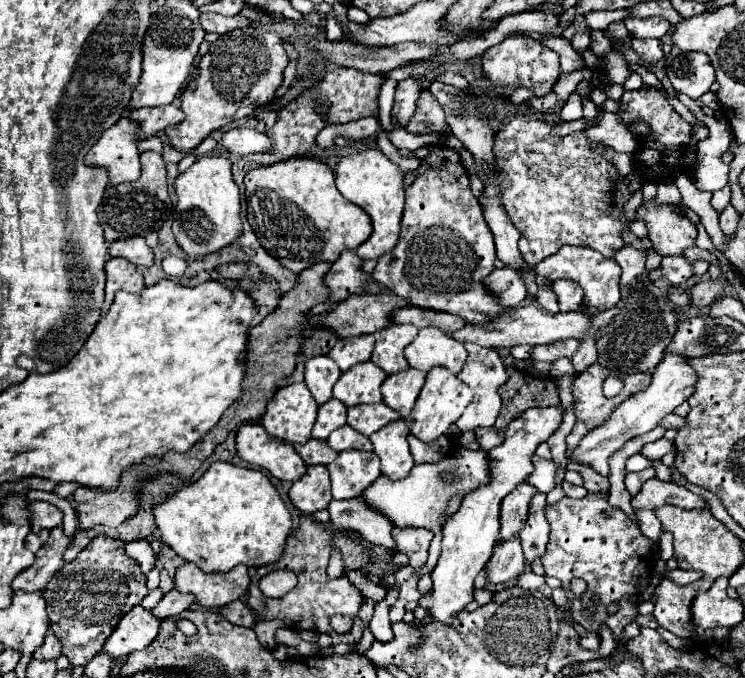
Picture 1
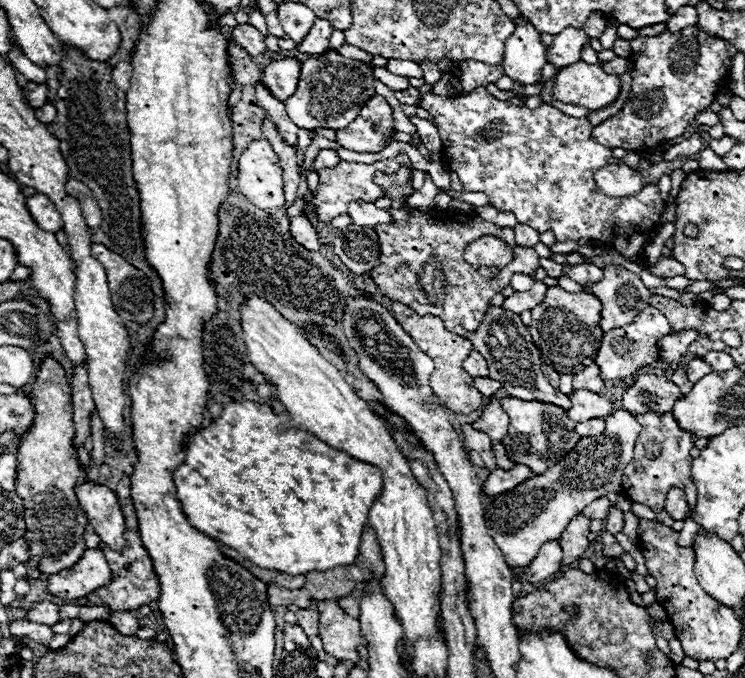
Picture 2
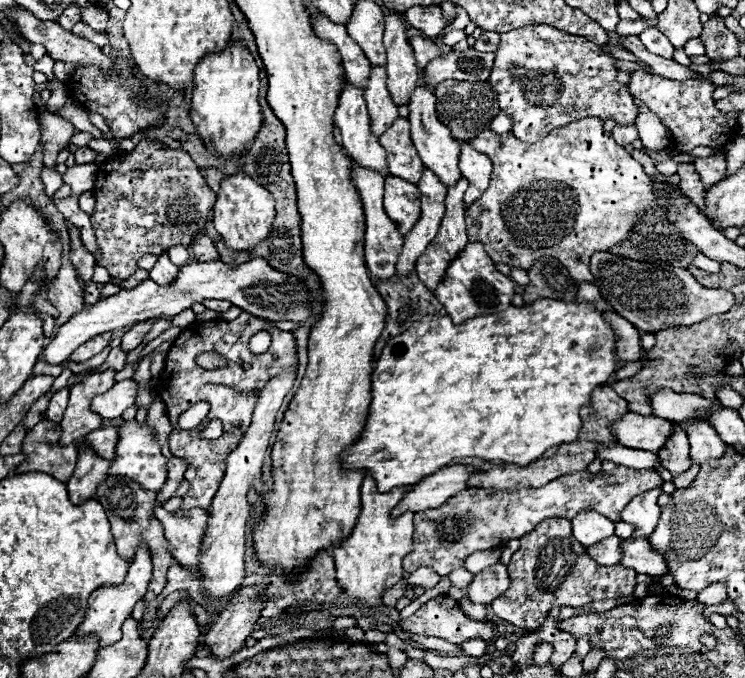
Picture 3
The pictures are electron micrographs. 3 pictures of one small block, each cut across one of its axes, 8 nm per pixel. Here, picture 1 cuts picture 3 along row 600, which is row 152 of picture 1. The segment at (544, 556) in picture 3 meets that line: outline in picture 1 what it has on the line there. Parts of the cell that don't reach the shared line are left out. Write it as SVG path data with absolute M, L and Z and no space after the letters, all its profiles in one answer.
M510 112L510 120L494 138L492 152L502 180L502 204L520 232L520 252L530 266L566 244L592 248L610 258L624 246L620 232L628 224L620 216L632 194L618 170L602 154L592 152L594 142L584 132L558 138L550 136L554 126Z

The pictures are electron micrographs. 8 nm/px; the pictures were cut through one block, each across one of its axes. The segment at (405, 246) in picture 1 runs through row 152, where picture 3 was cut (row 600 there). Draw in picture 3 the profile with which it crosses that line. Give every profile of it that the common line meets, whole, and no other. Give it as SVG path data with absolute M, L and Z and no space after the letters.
M440 594L432 600L428 600L426 604L422 604L410 618L400 620L400 626L408 632L414 634L422 634L422 636L434 636L434 638L442 638L448 640L452 644L462 644L466 640L474 640L474 638L482 638L486 644L492 644L498 634L496 634L496 624L490 620L470 620L462 610L456 598L450 598L448 594Z

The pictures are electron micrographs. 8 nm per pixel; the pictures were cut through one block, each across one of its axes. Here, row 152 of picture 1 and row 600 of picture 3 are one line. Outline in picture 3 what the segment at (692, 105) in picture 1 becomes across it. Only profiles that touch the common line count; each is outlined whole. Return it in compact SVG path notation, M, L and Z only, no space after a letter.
M710 584L710 586L706 586L702 592L698 592L698 602L702 602L702 604L706 604L706 606L712 606L712 604L720 604L720 602L724 602L728 598L728 590L726 590L726 586L724 584Z

